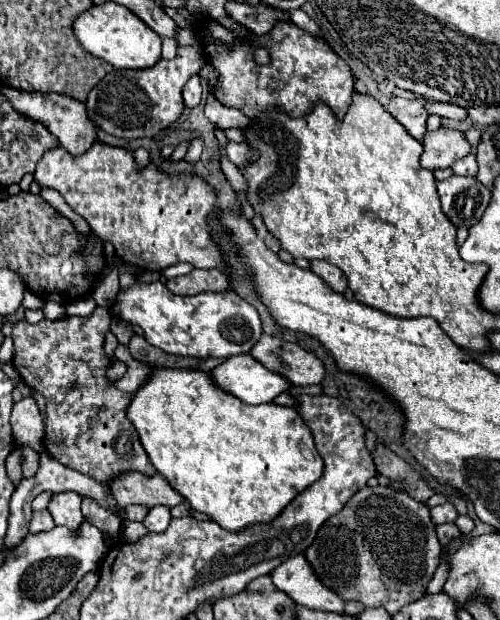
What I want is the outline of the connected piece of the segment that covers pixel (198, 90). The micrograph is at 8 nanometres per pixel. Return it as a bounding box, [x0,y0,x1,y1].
[184,75,202,107]

